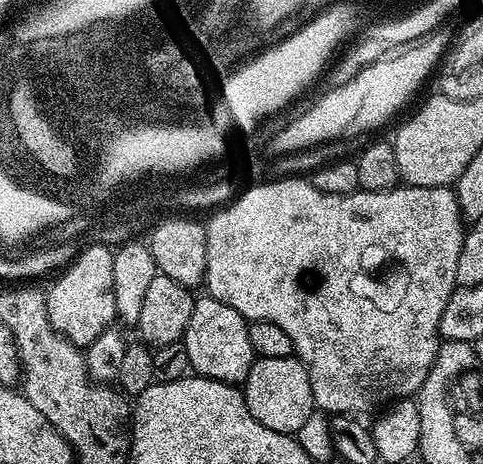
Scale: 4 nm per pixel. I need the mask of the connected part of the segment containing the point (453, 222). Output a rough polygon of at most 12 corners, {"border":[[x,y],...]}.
{"border":[[251,186],[206,293],[293,340],[331,416],[418,395],[451,186]]}

